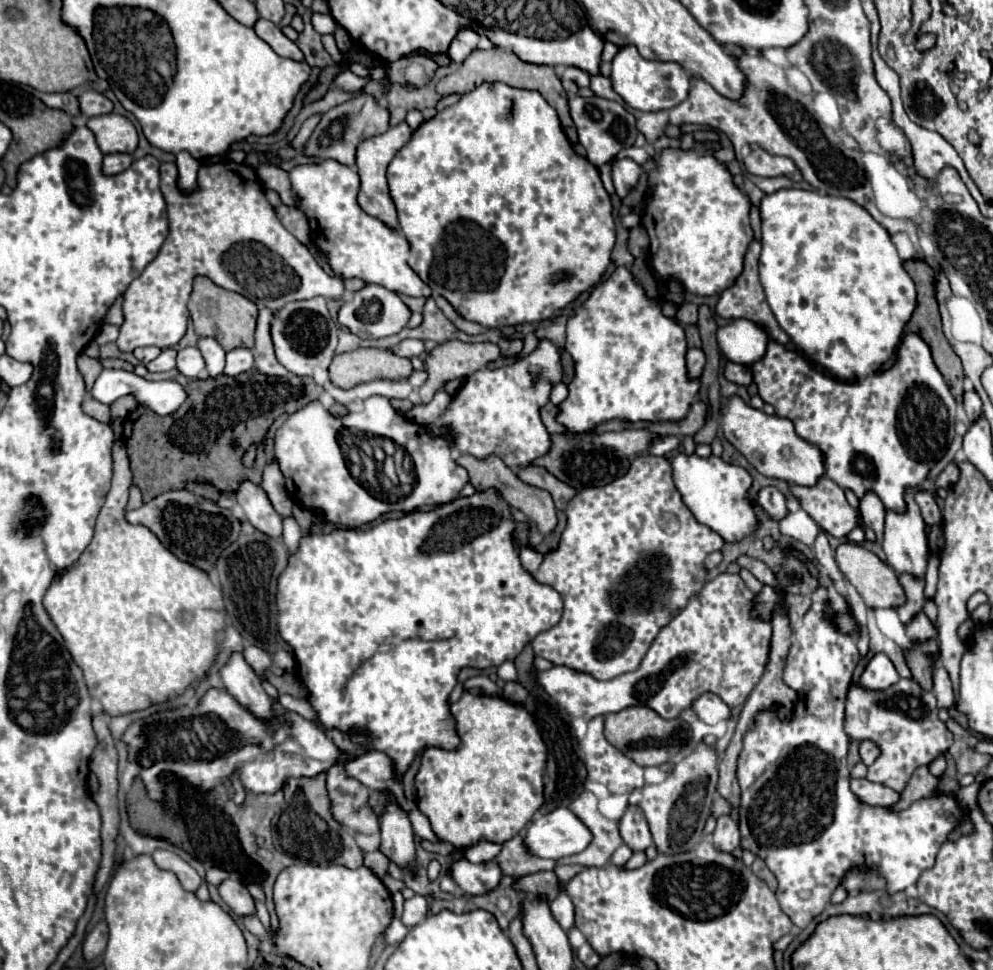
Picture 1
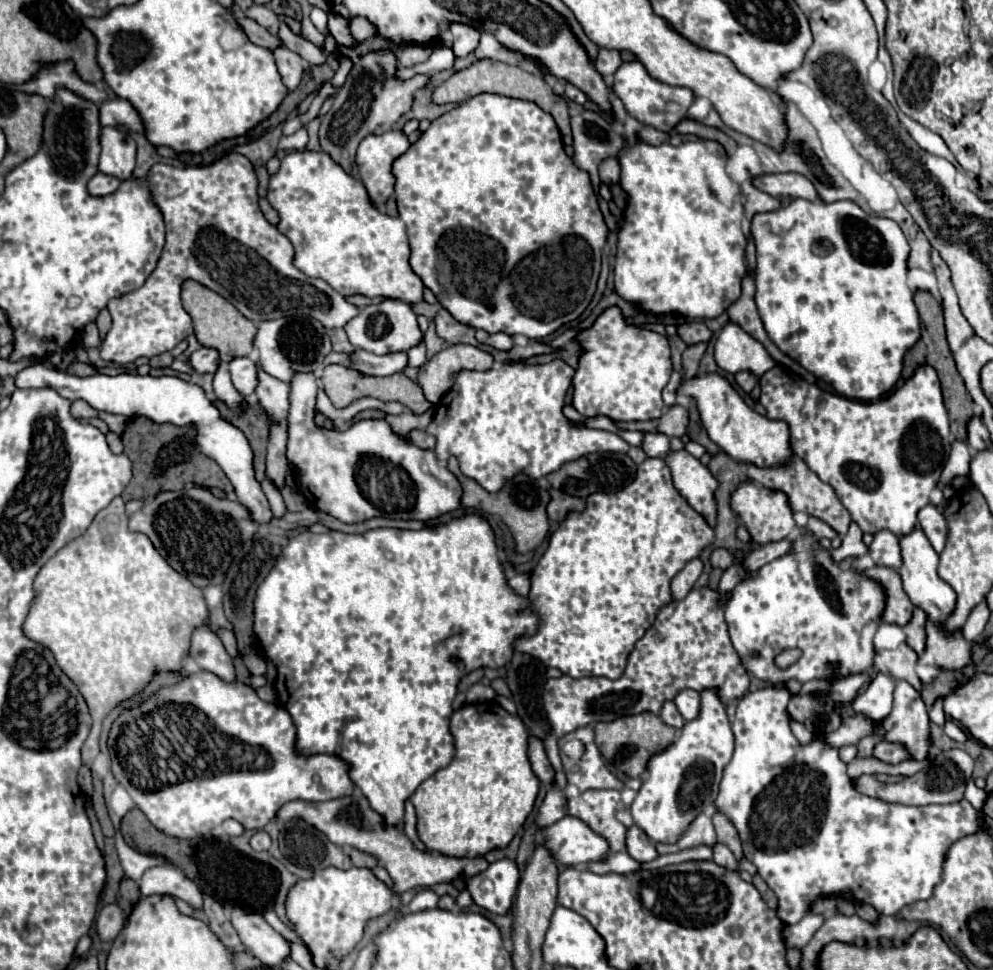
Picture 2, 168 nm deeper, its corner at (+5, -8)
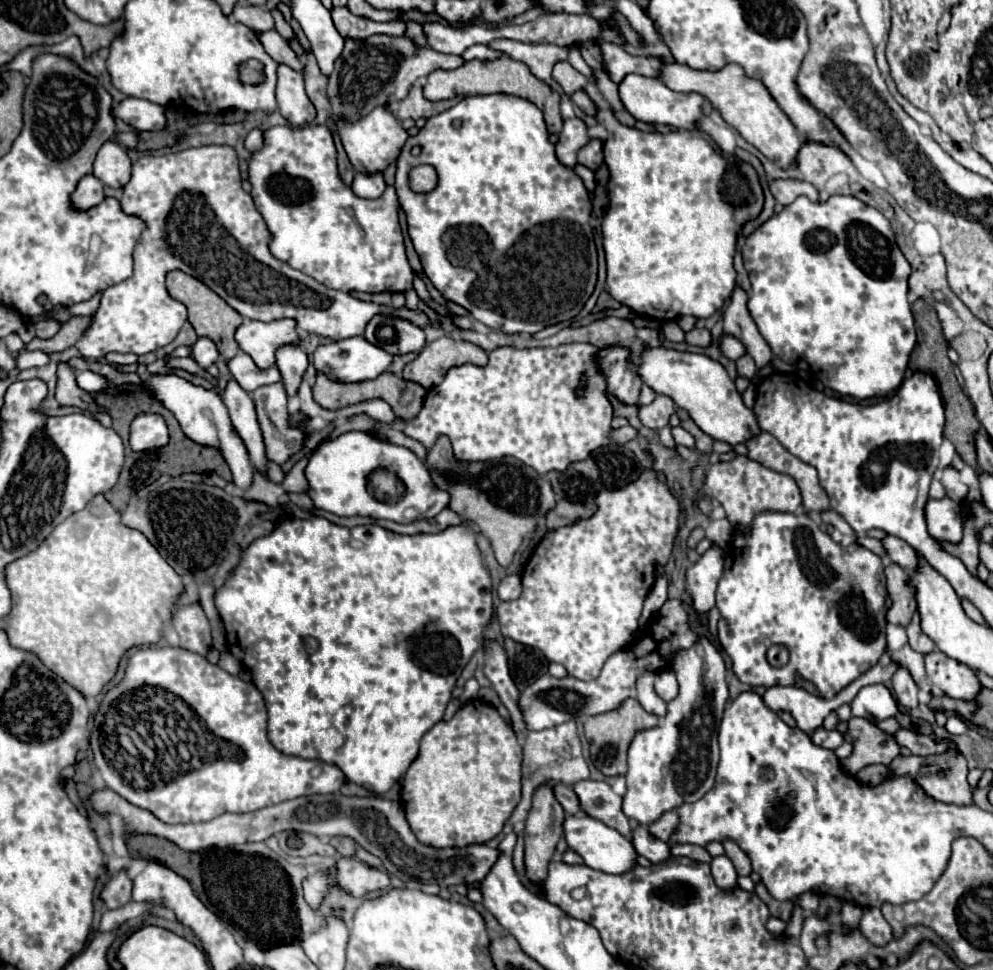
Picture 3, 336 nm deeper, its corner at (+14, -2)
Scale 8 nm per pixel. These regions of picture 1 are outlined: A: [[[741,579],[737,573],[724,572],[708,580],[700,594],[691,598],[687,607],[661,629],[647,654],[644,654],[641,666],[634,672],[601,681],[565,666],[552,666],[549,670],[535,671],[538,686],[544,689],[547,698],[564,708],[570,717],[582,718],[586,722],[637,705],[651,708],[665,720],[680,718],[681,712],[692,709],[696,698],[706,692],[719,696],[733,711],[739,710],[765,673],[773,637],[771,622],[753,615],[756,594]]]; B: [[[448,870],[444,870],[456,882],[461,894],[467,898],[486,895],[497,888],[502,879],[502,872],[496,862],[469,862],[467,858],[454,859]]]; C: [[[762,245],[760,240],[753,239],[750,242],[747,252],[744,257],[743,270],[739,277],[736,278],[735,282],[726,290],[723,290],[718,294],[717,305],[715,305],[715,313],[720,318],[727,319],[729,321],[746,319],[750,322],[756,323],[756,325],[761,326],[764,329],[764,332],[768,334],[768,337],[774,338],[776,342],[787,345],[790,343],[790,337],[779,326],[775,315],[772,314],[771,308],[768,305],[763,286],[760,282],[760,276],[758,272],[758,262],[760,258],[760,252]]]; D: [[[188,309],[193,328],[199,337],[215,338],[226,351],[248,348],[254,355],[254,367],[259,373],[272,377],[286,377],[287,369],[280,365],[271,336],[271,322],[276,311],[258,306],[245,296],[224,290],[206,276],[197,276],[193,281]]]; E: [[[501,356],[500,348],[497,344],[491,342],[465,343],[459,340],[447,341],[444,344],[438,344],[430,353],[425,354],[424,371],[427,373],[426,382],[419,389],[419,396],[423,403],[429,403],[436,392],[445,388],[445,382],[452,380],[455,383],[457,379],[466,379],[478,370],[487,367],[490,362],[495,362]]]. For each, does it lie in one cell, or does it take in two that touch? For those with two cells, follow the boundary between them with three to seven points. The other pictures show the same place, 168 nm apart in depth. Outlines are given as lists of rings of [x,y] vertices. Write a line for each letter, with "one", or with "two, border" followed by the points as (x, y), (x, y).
A: one
B: one
C: one
D: two, border (258, 309), (255, 329), (252, 349)
E: one

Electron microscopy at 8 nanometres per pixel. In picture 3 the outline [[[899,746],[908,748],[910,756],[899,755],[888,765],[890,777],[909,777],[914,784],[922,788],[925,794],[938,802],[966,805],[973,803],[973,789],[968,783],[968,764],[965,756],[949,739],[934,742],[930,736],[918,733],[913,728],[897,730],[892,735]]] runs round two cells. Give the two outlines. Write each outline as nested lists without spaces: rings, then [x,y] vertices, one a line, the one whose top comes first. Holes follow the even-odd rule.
[[[913,728],[897,730],[892,735],[899,746],[908,748],[911,755],[929,756],[929,754],[945,752],[946,749],[956,747],[956,744],[949,739],[940,739],[934,742],[930,736],[918,733]]]
[[[957,747],[946,749],[945,752],[929,754],[929,756],[899,755],[888,765],[888,775],[909,777],[927,796],[938,802],[959,805],[973,803],[973,789],[967,780],[968,764]]]

